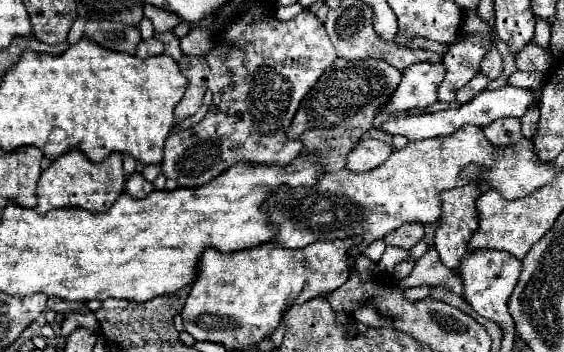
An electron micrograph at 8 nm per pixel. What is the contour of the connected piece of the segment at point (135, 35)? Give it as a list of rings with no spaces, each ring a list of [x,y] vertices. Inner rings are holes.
[[[78,18],[70,28],[68,44],[76,44],[82,38],[92,40],[106,50],[126,54],[136,54],[136,46],[142,40],[140,30],[136,26],[128,26],[122,22],[92,22],[86,18]]]

